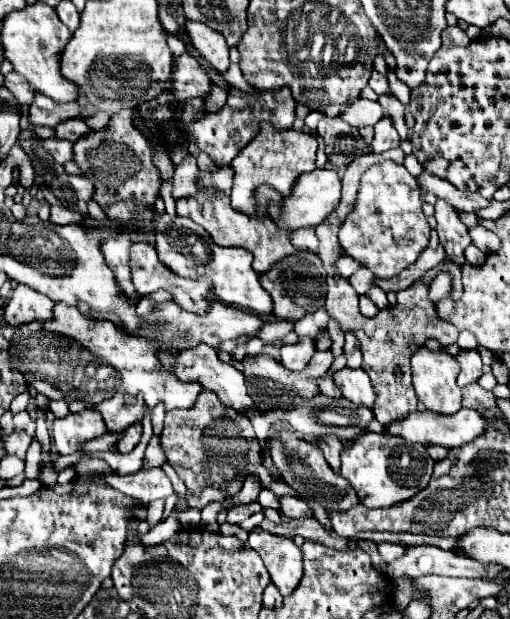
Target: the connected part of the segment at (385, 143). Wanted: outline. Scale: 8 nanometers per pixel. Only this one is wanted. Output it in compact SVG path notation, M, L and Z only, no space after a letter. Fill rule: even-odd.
M390 117L380 119L374 125L374 131L376 131L376 137L372 141L374 153L382 153L382 151L388 151L388 149L394 149L394 147L400 145L400 137L398 137L398 133L396 133Z

